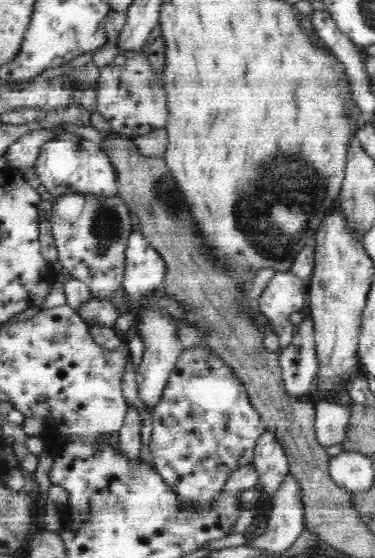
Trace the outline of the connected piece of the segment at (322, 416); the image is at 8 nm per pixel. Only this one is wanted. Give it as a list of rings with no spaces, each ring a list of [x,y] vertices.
[[[319,401],[315,406],[316,440],[324,448],[341,443],[350,425],[351,407],[348,402]]]

